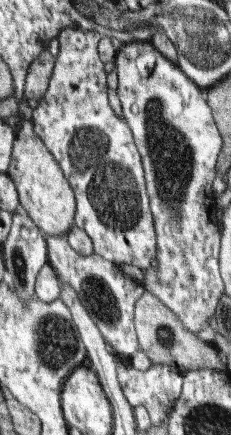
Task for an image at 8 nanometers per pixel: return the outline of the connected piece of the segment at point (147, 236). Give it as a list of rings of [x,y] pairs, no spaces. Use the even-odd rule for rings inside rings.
[[[65,28],[61,31],[57,37],[60,46],[50,87],[32,111],[32,120],[34,130],[52,152],[74,190],[77,197],[74,225],[92,239],[94,253],[110,260],[113,265],[129,263],[145,271],[151,267],[157,254],[156,227],[137,141],[130,124],[119,119],[107,101],[107,73],[103,71],[103,62],[97,53],[99,39],[101,34],[95,30]]]

